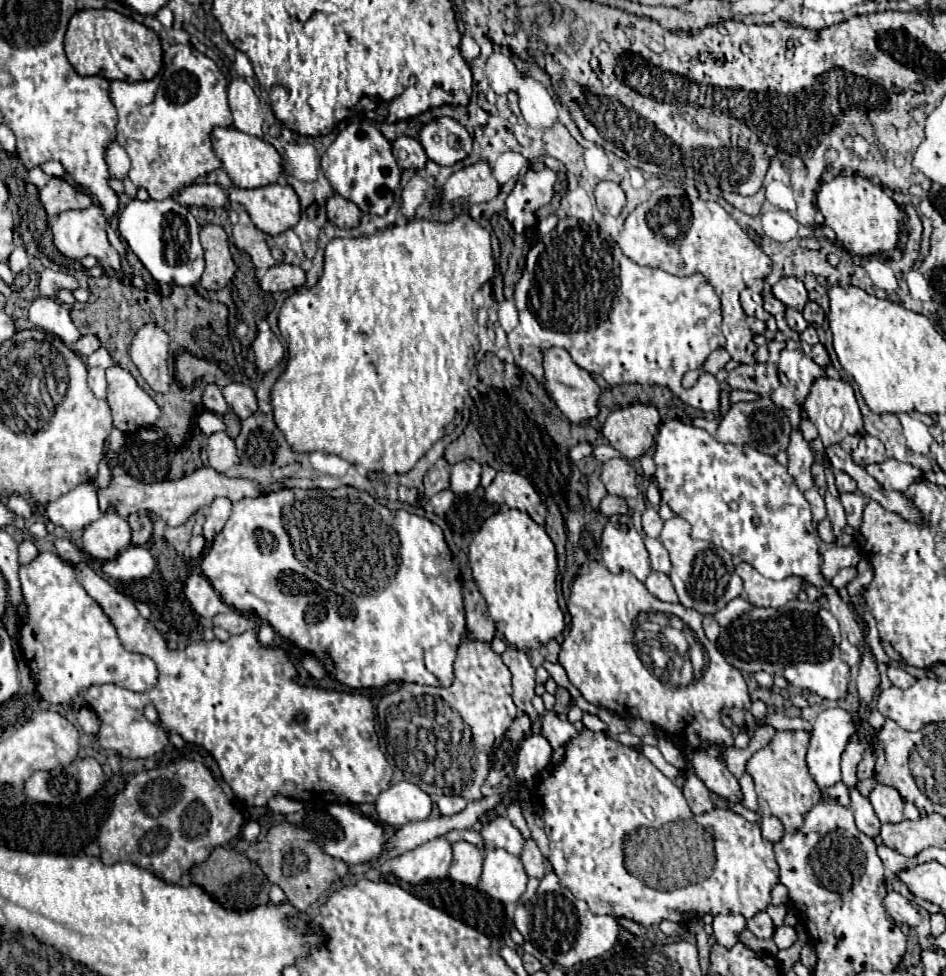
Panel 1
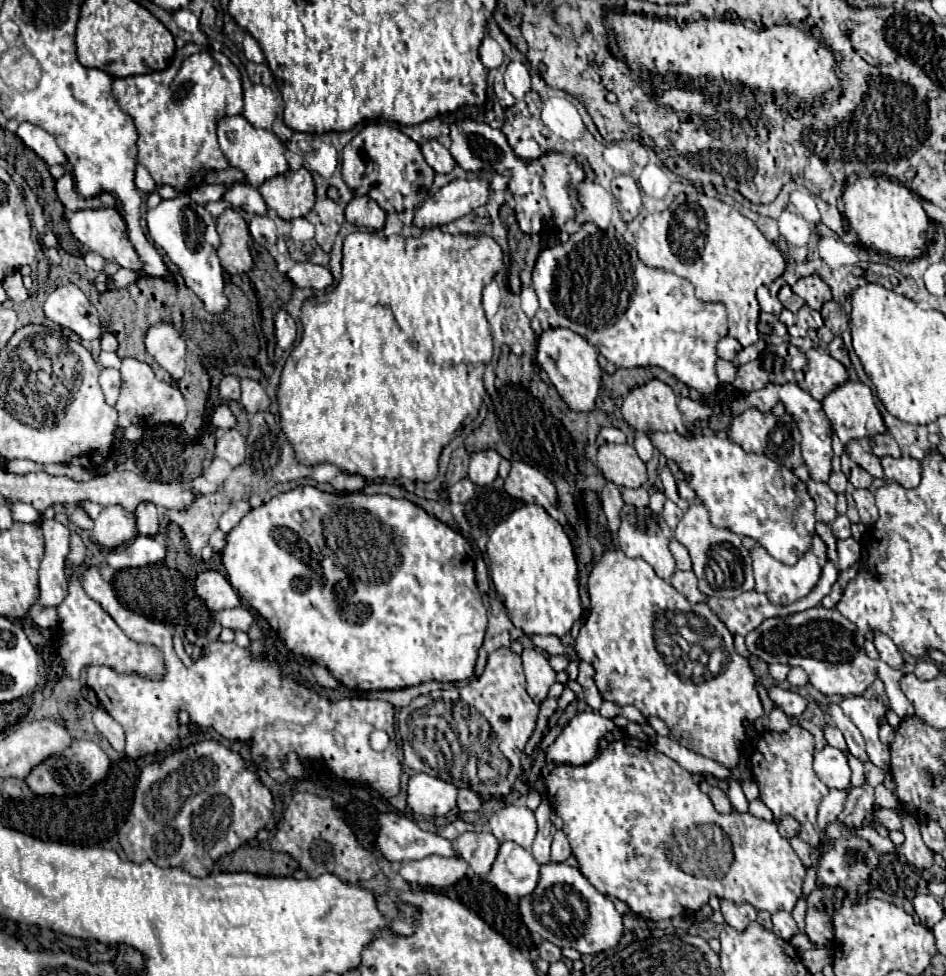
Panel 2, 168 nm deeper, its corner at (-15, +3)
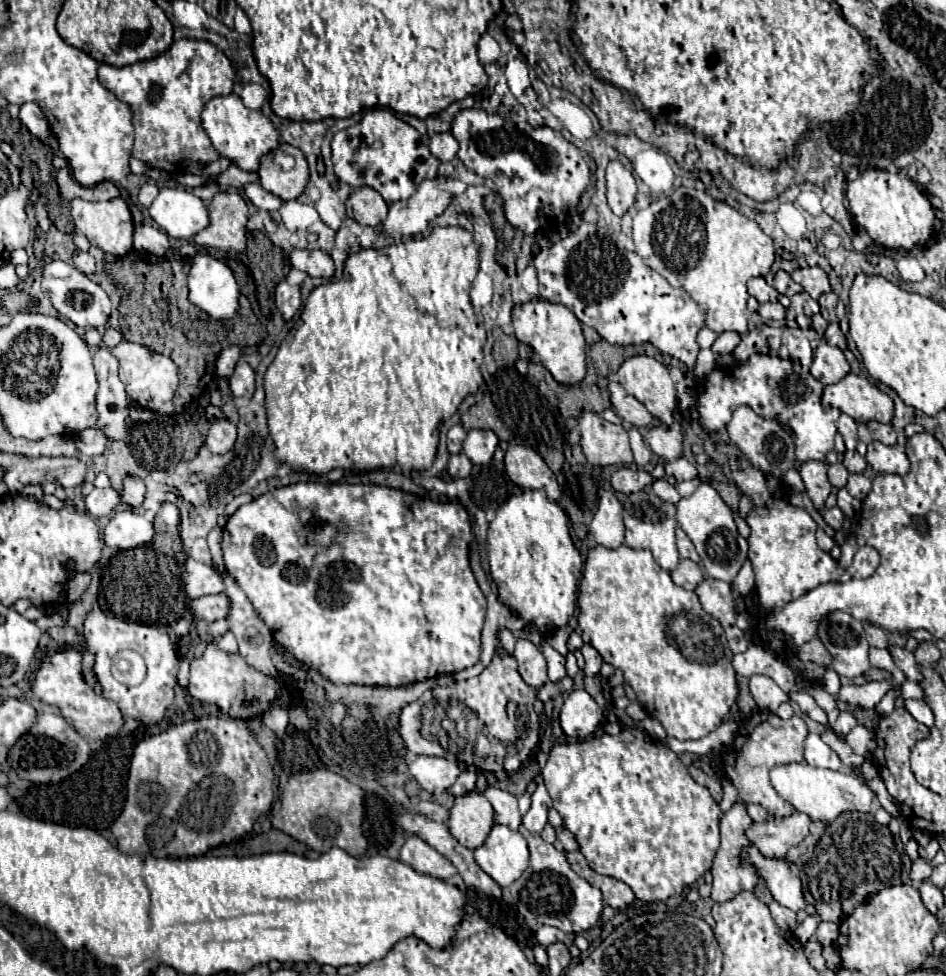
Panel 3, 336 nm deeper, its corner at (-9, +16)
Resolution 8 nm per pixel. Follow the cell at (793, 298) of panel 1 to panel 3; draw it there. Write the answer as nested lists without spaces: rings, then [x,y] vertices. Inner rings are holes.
[[[814,266],[814,268],[798,268],[792,272],[792,280],[798,282],[804,292],[808,292],[814,300],[818,300],[820,294],[830,292],[830,284],[828,284],[828,276],[822,268]]]

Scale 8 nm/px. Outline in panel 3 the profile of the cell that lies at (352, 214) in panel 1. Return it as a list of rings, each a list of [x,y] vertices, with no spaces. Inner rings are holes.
[[[362,186],[362,188],[354,190],[350,194],[350,198],[346,200],[346,212],[358,224],[378,226],[384,222],[384,218],[388,214],[388,206],[382,200],[382,196],[378,196],[378,192],[374,192],[368,186]]]

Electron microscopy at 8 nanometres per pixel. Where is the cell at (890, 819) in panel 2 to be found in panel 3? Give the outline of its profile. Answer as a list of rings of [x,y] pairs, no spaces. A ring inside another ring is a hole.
[[[806,762],[778,766],[772,772],[772,784],[778,794],[788,800],[798,812],[808,814],[812,820],[836,820],[844,812],[872,812],[876,794],[864,784],[862,778],[850,776],[846,772],[832,772],[826,768],[812,768]]]

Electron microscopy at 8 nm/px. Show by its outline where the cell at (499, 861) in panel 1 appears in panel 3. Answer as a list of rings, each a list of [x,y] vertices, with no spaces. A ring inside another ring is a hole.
[[[494,824],[486,842],[474,850],[478,866],[502,888],[508,888],[528,868],[528,844],[522,832]]]

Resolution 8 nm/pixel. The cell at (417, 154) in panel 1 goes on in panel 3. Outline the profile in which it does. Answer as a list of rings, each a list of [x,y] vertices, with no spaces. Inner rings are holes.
[[[442,132],[442,134],[434,134],[428,140],[428,148],[440,162],[448,162],[456,156],[458,142],[454,140],[454,136],[450,132]]]

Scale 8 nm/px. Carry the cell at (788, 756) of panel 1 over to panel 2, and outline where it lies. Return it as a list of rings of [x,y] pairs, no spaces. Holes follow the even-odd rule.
[[[792,725],[784,733],[764,733],[758,749],[750,757],[752,773],[760,789],[760,801],[774,813],[774,823],[780,823],[784,815],[794,817],[800,823],[800,835],[806,843],[818,845],[820,829],[816,825],[816,811],[826,793],[830,791],[814,773],[812,769],[812,753],[814,753],[814,739],[812,735],[800,727]]]

